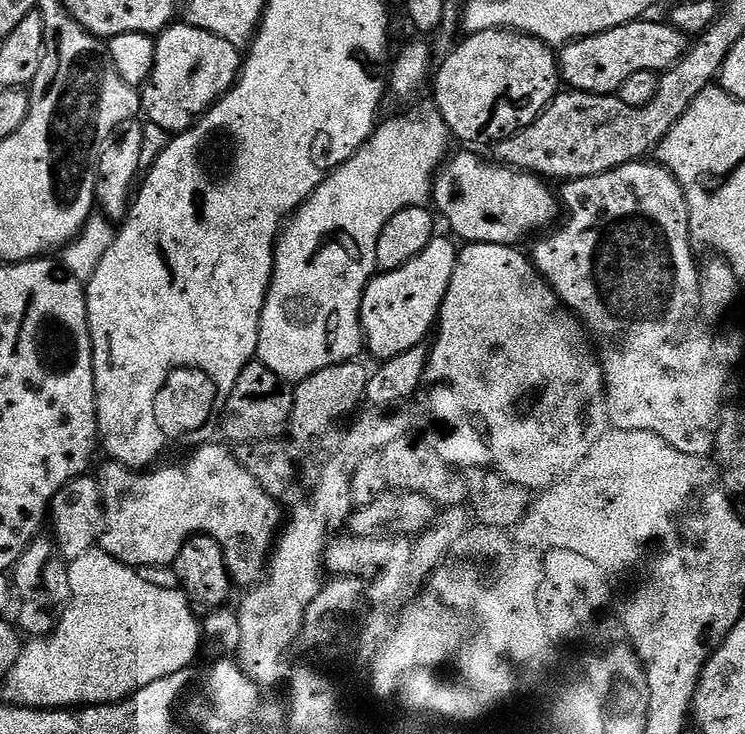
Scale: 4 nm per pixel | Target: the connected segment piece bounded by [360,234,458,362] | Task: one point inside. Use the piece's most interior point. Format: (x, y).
(399, 307)

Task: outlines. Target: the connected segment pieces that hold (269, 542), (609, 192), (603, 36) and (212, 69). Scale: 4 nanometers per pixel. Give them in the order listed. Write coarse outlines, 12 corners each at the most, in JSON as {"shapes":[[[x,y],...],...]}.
{"shapes":[[[223,443],[98,473],[99,547],[137,570],[191,536],[264,578],[282,508]],[[663,164],[567,181],[530,259],[609,425],[708,458],[726,369]],[[634,18],[558,52],[569,89],[599,96],[684,57],[670,22]],[[183,22],[155,37],[149,125],[192,127],[236,85],[241,49]]]}

